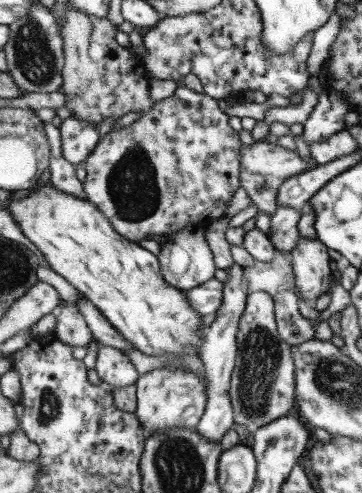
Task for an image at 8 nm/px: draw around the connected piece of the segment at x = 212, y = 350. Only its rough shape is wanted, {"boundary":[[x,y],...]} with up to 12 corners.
{"boundary":[[245,267],[226,269],[223,303],[207,328],[200,359],[208,402],[195,429],[221,441],[233,426],[230,395]]}

